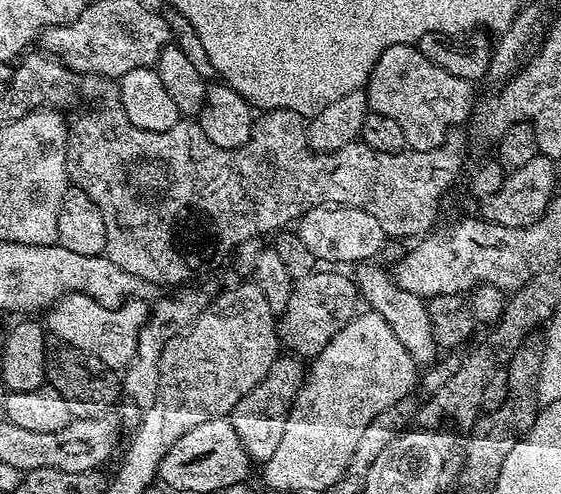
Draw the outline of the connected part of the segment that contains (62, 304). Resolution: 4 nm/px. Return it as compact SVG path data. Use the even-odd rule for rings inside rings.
M65 294L45 311L44 326L59 343L91 353L108 368L122 372L134 358L138 337L150 319L150 311L151 307L141 298L129 298L120 306L105 306L87 294Z

